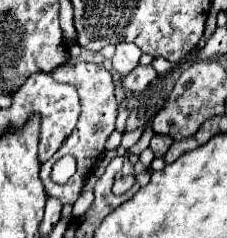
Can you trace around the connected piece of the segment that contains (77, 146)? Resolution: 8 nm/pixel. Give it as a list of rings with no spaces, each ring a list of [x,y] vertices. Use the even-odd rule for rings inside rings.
[[[66,63],[62,67],[58,67],[54,73],[52,73],[54,79],[68,79],[70,85],[76,87],[78,95],[80,95],[80,117],[78,117],[78,123],[74,127],[74,131],[66,137],[66,141],[62,143],[62,147],[58,149],[58,153],[54,153],[52,159],[48,159],[46,163],[42,163],[40,167],[40,177],[42,177],[42,183],[44,183],[44,189],[46,189],[46,195],[50,197],[56,197],[62,205],[74,205],[74,201],[78,199],[80,195],[80,189],[84,185],[84,177],[88,173],[92,173],[98,157],[104,153],[104,143],[108,139],[108,135],[114,131],[114,121],[116,121],[116,115],[118,115],[118,103],[116,103],[116,97],[114,97],[114,83],[112,83],[112,75],[110,71],[106,71],[102,65],[96,65],[96,63]],[[64,155],[72,155],[78,163],[78,171],[74,173],[74,177],[66,183],[66,185],[56,185],[52,179],[50,179],[50,173],[52,173],[52,165],[64,157]]]

